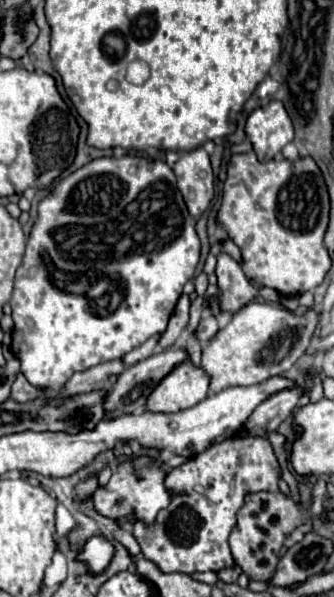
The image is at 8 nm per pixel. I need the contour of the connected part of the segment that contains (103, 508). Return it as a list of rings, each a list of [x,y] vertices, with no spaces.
[[[151,455],[129,457],[117,465],[111,465],[111,471],[113,471],[113,475],[111,475],[109,483],[99,485],[95,489],[95,493],[91,495],[91,501],[99,515],[115,521],[117,525],[123,525],[123,523],[133,525],[137,521],[153,525],[159,511],[167,509],[175,497],[175,493],[171,493],[165,487],[165,475],[169,471],[161,459],[155,459]]]

